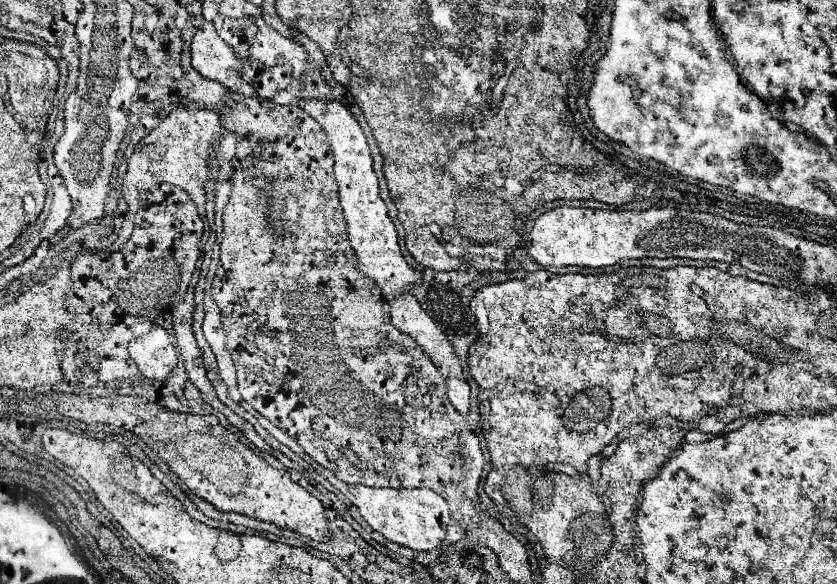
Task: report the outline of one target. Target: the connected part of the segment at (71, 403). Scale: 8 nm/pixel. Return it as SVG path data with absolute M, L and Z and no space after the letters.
M59 396L55 400L55 416L73 418L85 424L111 424L139 436L147 446L155 446L155 454L169 464L185 486L217 506L223 512L241 512L257 520L267 520L279 528L295 530L317 542L327 542L327 518L323 504L293 484L285 470L271 468L261 456L251 452L239 438L225 430L215 416L169 414L155 402L145 402L139 396Z

